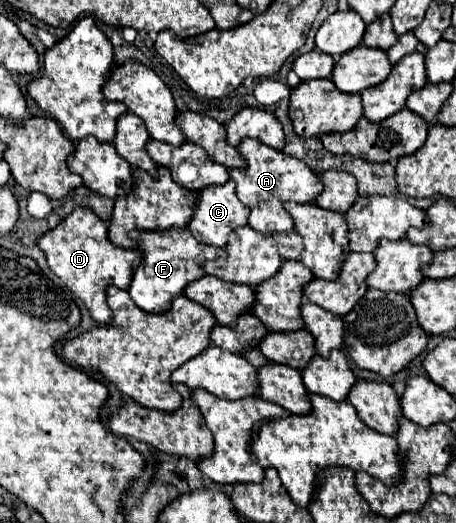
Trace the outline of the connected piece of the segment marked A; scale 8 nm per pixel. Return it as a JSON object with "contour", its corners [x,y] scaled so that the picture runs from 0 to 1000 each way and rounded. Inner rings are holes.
{"contour":[[[533,266],[520,285],[537,300],[542,323],[502,323],[502,338],[520,350],[520,377],[550,400],[546,434],[559,434],[564,442],[577,442],[577,446],[638,442],[643,423],[638,423],[638,411],[621,400],[621,388],[686,384],[708,361],[708,354],[695,346],[695,335],[660,304],[625,296],[621,289],[594,285],[559,266]]]}

